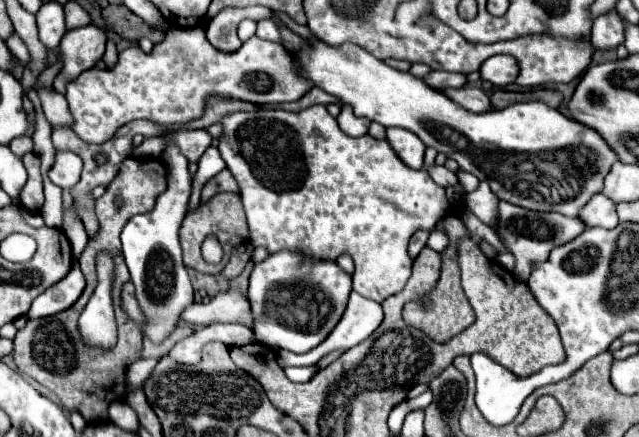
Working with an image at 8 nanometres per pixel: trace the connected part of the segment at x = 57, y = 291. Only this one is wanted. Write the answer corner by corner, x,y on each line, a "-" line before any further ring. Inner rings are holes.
75,262
63,280
59,280
55,286
49,286
43,294
39,294
35,298
35,302
31,304
31,308
27,312
27,318
53,316
57,312
71,308
75,304
75,300
81,296
83,288
85,288
85,278
83,278
79,264

